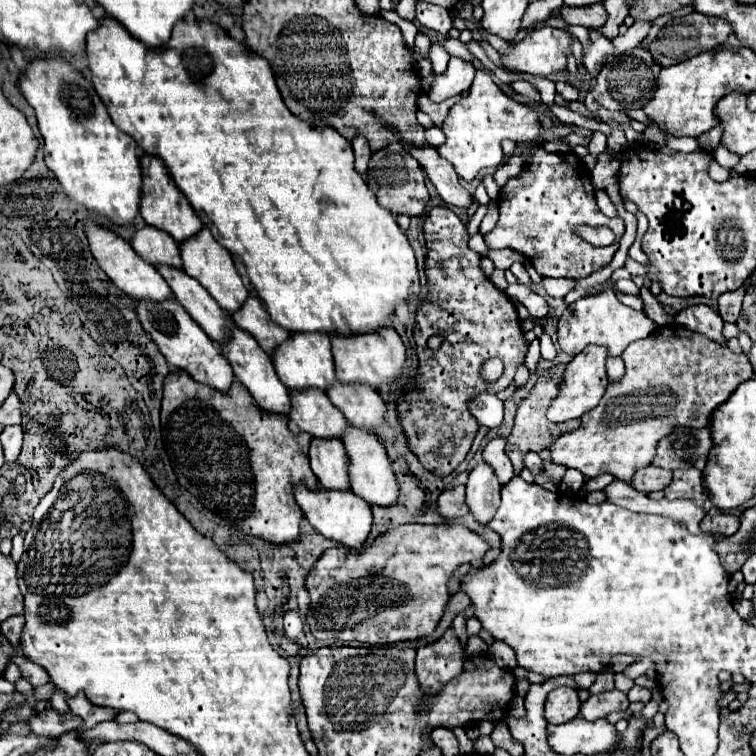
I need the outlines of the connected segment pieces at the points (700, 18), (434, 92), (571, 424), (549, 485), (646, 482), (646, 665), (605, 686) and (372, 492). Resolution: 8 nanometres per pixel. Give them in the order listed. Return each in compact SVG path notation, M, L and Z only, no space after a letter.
M697 11L685 15L685 17L673 17L669 19L657 33L655 41L649 45L649 53L653 55L653 61L661 67L669 67L673 63L691 59L699 53L705 51L715 51L719 47L731 47L731 49L741 49L743 43L737 39L737 35L733 33L731 25L725 19L719 17L705 17Z
M451 57L447 71L441 75L435 75L435 81L431 83L431 89L427 91L427 97L433 103L441 103L453 95L461 95L469 89L475 75L475 67L471 63L465 63L457 57Z
M555 365L545 377L541 377L541 381L537 381L537 385L531 389L529 397L519 405L517 409L517 415L515 415L515 427L513 427L513 433L511 433L511 439L507 437L507 457L511 459L513 467L515 467L515 473L519 473L523 469L523 457L529 453L529 451L543 451L543 449L549 449L551 443L565 435L565 433L571 433L579 427L579 419L573 419L573 421L567 421L567 423L561 423L561 425L553 425L545 419L545 407L549 407L549 403L557 397L557 391L559 391L559 381L561 381L561 375L563 375L563 369L565 365Z
M545 461L543 463L543 471L539 475L535 475L535 483L545 487L545 489L555 491L559 487L559 481L563 479L563 475L565 475L565 467L555 465L551 461Z
M647 465L643 469L639 469L633 479L631 479L631 487L649 495L653 491L663 491L667 485L671 483L671 471Z
M641 659L639 663L629 665L623 673L625 673L625 675L629 675L631 679L637 679L639 675L645 675L649 669L653 669L653 661L651 661L651 659Z
M603 671L603 673L599 673L597 681L589 687L589 693L593 695L593 693L609 691L609 689L615 689L615 685L613 685L613 671Z
M349 425L345 429L345 433L341 435L341 441L345 445L347 457L349 457L349 483L351 483L351 491L359 497L363 497L367 503L371 505L391 505L397 501L397 493L399 493L399 483L393 475L393 469L389 467L389 459L385 453L383 443L379 441L379 437L369 431L369 429L361 429L361 427L353 427Z

